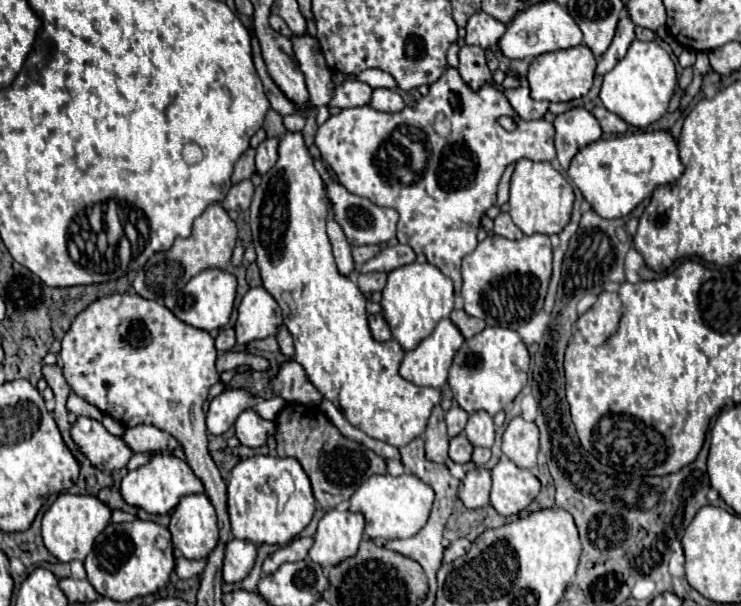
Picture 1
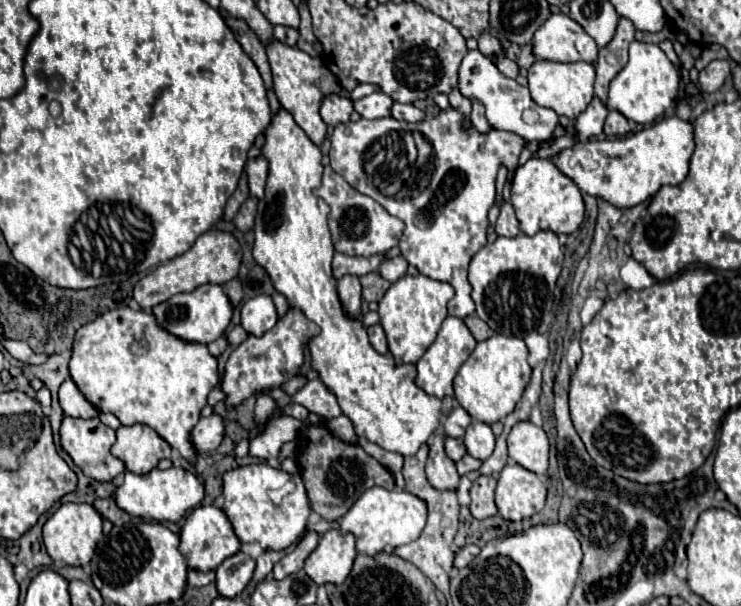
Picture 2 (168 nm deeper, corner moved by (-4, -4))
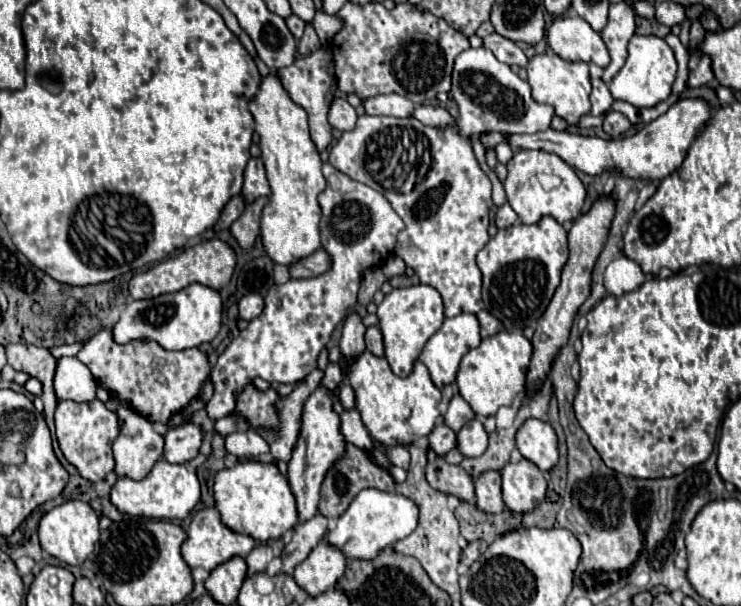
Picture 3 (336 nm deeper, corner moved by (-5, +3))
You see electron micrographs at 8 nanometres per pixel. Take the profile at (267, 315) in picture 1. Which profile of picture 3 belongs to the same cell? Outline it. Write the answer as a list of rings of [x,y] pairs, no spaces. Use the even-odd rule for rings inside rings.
[[[249,293],[249,295],[243,295],[237,305],[239,305],[239,317],[245,321],[251,321],[257,315],[261,315],[265,307],[265,299],[259,293]]]

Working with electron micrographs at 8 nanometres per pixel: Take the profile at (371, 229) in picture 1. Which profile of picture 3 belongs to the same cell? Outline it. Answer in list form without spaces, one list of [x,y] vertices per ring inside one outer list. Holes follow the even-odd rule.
[[[329,161],[323,163],[323,175],[327,179],[327,189],[319,195],[319,205],[323,211],[321,217],[321,245],[325,251],[329,251],[329,257],[333,259],[333,271],[327,271],[325,275],[313,277],[313,279],[289,279],[285,285],[273,285],[265,295],[265,311],[249,321],[249,327],[239,333],[231,341],[231,345],[219,355],[217,365],[211,371],[211,383],[213,383],[213,397],[207,403],[207,413],[211,419],[227,417],[235,411],[235,403],[239,393],[257,377],[269,381],[271,385],[283,383],[293,385],[301,381],[305,375],[309,375],[315,369],[317,355],[329,341],[331,331],[345,319],[347,311],[357,303],[357,291],[361,283],[361,275],[369,267],[381,267],[385,259],[393,253],[397,233],[405,227],[403,219],[393,211],[391,203],[381,195],[379,191],[353,181],[339,169],[335,169]]]

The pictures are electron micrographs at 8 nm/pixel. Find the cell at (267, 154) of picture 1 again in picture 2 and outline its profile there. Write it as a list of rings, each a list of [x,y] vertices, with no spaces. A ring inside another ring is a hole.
[[[262,156],[248,160],[246,176],[248,176],[248,186],[250,186],[250,196],[264,198],[264,186],[266,186],[266,176],[268,176],[268,162]]]

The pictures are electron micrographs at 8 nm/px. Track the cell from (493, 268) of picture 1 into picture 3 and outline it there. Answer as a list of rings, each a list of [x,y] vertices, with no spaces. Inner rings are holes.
[[[543,217],[535,225],[515,223],[513,227],[499,229],[477,253],[477,265],[483,273],[483,307],[497,317],[507,331],[535,327],[559,285],[567,255],[567,233],[553,217]]]

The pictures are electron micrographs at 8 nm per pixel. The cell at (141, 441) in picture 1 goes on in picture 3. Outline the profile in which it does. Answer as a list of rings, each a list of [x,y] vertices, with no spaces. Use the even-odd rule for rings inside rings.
[[[109,399],[107,401],[107,409],[113,411],[119,417],[119,421],[121,421],[121,433],[119,433],[119,437],[113,443],[115,473],[119,477],[125,475],[125,477],[131,477],[131,479],[143,479],[153,469],[153,465],[161,459],[161,455],[163,455],[163,435],[159,435],[155,431],[155,427],[147,419],[137,415],[131,407],[121,405],[119,401]]]

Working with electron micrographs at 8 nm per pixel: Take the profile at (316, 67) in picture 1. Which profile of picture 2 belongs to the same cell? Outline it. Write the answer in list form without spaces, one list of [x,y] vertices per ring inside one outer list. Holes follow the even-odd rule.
[[[330,94],[322,100],[322,108],[320,108],[320,116],[326,124],[330,126],[338,126],[350,120],[350,114],[354,112],[354,106],[348,98],[340,98],[338,94]]]

